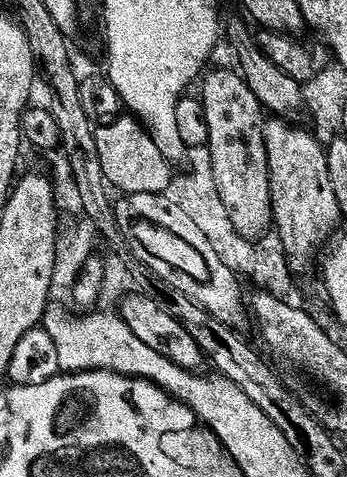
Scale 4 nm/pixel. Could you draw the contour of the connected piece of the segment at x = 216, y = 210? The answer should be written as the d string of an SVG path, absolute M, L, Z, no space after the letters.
M207 166L200 167L189 175L177 174L169 183L166 194L170 201L174 201L174 205L182 205L183 211L192 218L194 225L202 229L206 241L210 241L214 253L218 253L220 263L226 269L230 269L239 278L254 281L259 290L268 291L272 296L288 303L290 307L305 306L306 302L303 301L302 293L292 279L292 269L288 266L288 259L283 247L280 246L280 238L276 232L265 232L262 238L253 241L242 238L230 225L228 215L216 192L211 170Z

